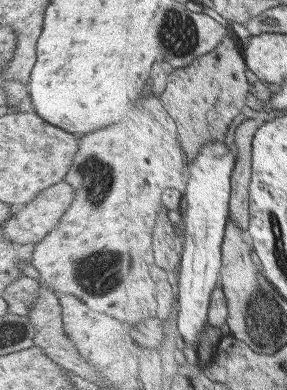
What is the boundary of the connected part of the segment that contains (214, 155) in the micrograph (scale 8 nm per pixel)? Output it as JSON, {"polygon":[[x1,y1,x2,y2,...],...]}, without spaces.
{"polygon":[[209,142,204,146,202,156,190,162,191,180,183,196,188,200,186,211,186,242,183,263,180,270,180,310,178,311,179,331,188,344,195,349,200,346,202,334,210,323,210,307,214,291,221,286,225,254,223,253,227,228,231,220,233,174,238,157,222,143]]}

